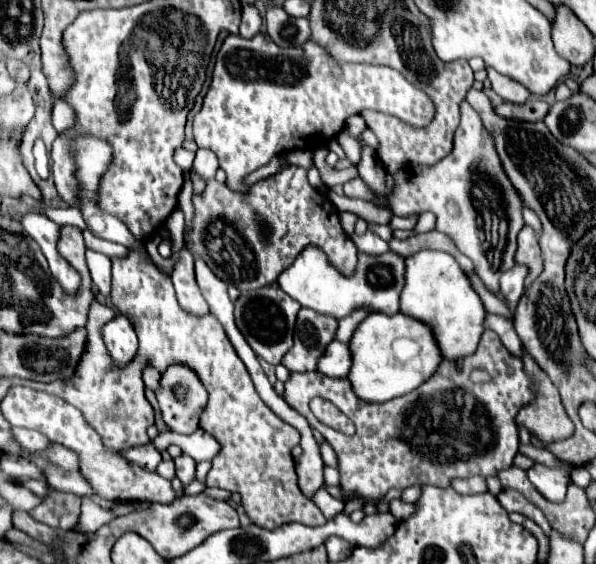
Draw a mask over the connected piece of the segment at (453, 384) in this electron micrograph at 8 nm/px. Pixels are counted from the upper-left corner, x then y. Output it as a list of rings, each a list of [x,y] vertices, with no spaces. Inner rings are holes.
[[[486,329],[482,335],[482,341],[470,357],[450,359],[444,361],[438,369],[438,373],[428,379],[424,385],[420,385],[416,391],[386,401],[386,403],[366,403],[354,395],[354,389],[350,387],[348,379],[330,379],[318,371],[310,373],[290,373],[290,379],[284,383],[282,399],[294,407],[300,415],[304,415],[312,429],[320,431],[322,437],[332,445],[338,457],[338,471],[340,471],[340,489],[344,493],[344,503],[352,497],[366,497],[376,499],[386,495],[388,489],[406,489],[410,485],[436,485],[446,487],[450,479],[454,477],[468,477],[468,475],[498,475],[498,471],[512,465],[514,455],[518,453],[518,427],[516,427],[516,415],[518,411],[530,403],[534,397],[530,389],[530,381],[522,369],[522,361],[510,355],[498,335],[494,331]],[[480,369],[490,375],[486,383],[474,383],[470,377],[472,373]],[[314,397],[322,397],[332,401],[344,415],[348,415],[354,425],[356,433],[352,437],[342,435],[326,425],[322,425],[310,411],[308,403]]]

